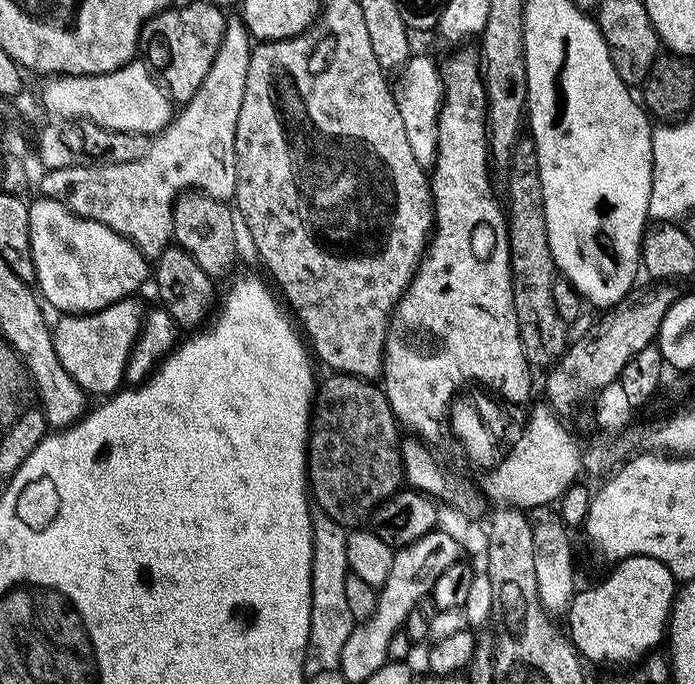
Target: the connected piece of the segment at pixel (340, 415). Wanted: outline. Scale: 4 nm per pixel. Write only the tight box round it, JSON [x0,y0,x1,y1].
[308,372,405,530]

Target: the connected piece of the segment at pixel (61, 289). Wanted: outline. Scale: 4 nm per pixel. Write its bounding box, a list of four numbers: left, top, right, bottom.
[28,198,150,314]

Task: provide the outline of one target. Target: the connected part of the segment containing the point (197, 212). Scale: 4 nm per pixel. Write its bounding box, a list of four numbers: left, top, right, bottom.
[172,190,238,278]

